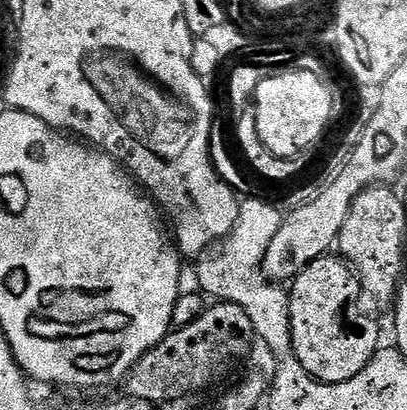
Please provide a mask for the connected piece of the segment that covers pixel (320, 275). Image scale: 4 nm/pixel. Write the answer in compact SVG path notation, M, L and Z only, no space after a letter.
M337 256L316 258L310 266L303 268L303 272L299 272L293 279L288 296L288 333L293 336L293 351L299 364L303 364L305 371L315 380L327 384L339 384L343 380L351 380L351 376L359 376L359 372L367 368L367 364L377 355L382 345L381 330L377 327L375 319L368 318L357 307L357 301L363 298L363 287L349 263Z

